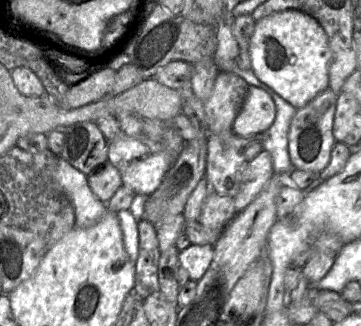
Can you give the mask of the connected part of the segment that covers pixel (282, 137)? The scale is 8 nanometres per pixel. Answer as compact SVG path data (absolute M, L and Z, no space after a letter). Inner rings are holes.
M236 63L233 65L234 68L222 68L221 71L230 71L239 75L248 85L265 90L273 99L276 106L276 117L261 143L263 149L271 155L274 172L288 175L293 169L288 152L288 133L297 109L279 96L271 87L260 81L252 69L241 70Z

